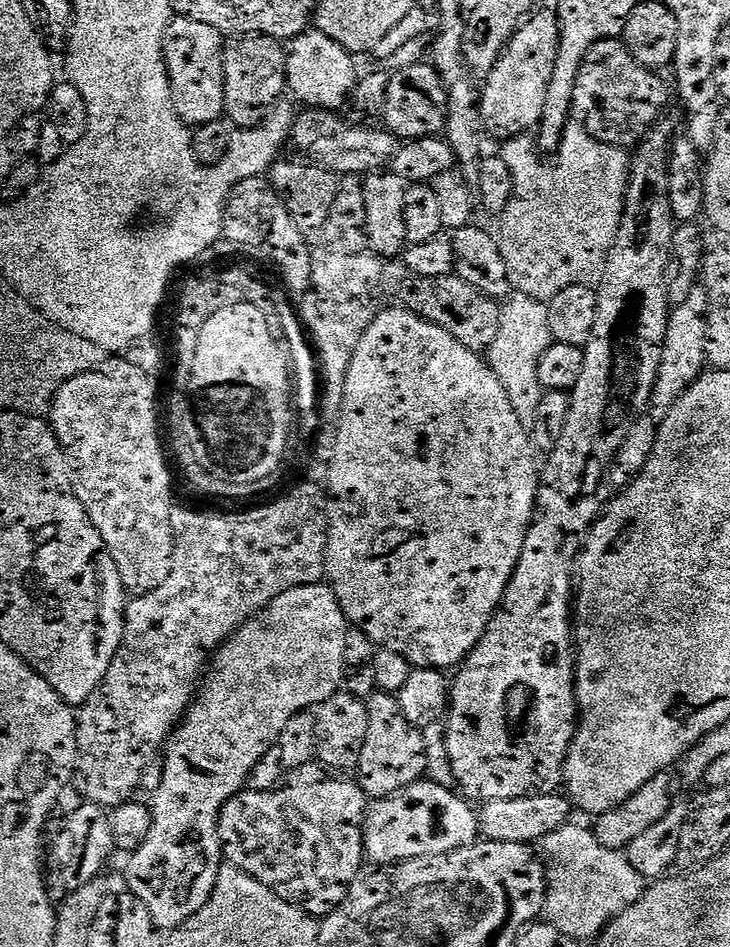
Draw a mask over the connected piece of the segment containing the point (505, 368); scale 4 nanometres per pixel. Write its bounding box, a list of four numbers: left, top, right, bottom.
[486,291,555,429]

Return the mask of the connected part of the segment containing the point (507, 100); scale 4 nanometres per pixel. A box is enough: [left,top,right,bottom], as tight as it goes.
[478,11,560,138]

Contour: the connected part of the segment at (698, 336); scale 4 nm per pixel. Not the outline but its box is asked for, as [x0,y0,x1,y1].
[652,286,708,410]

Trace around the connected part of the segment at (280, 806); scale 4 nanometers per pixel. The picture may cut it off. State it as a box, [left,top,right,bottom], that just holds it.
[218,779,369,918]

